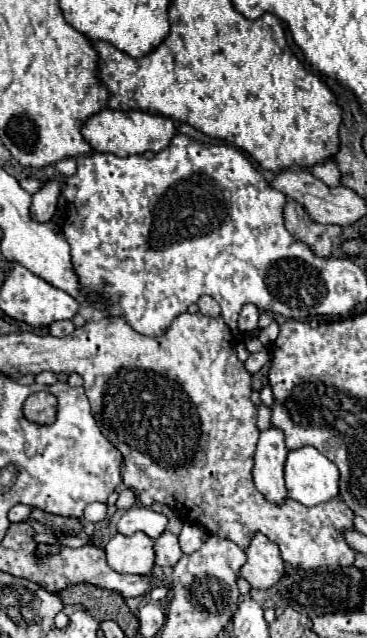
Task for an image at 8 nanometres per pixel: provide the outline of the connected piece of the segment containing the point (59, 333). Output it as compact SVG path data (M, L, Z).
M55 321L55 323L49 325L49 333L51 333L53 337L65 337L65 335L69 335L69 333L73 333L73 331L75 331L73 321Z

